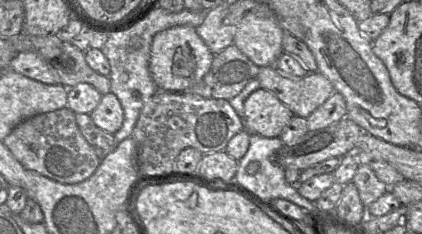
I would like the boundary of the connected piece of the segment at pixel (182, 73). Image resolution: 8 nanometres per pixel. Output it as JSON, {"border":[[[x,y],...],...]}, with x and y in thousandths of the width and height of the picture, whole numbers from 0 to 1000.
{"border":[[[412,111],[365,154],[355,214],[353,299],[379,389],[431,397],[448,385],[493,312],[507,239],[469,150],[462,115]]]}

